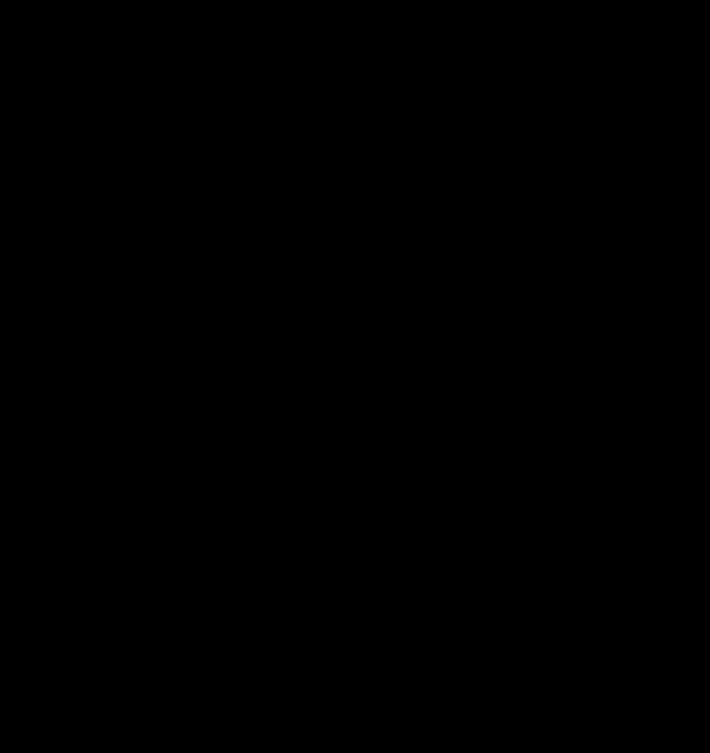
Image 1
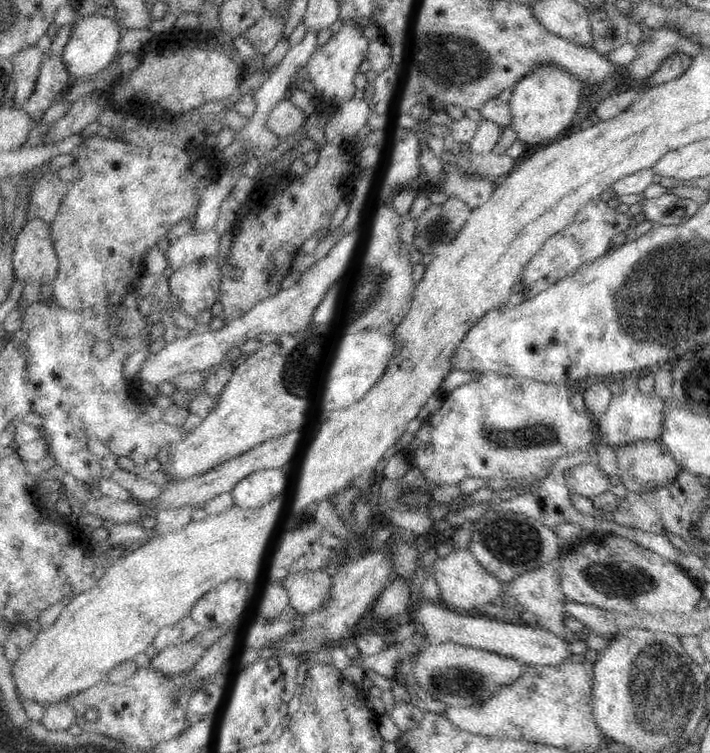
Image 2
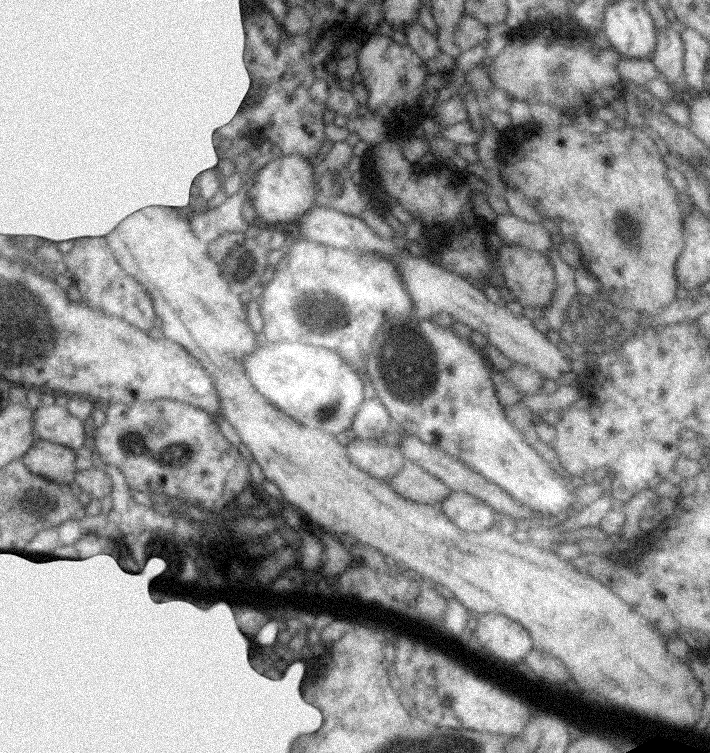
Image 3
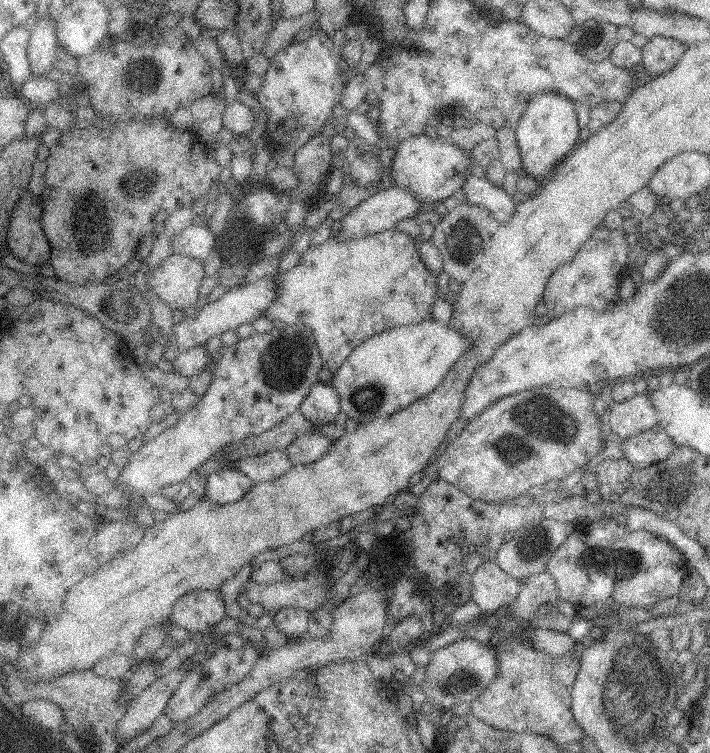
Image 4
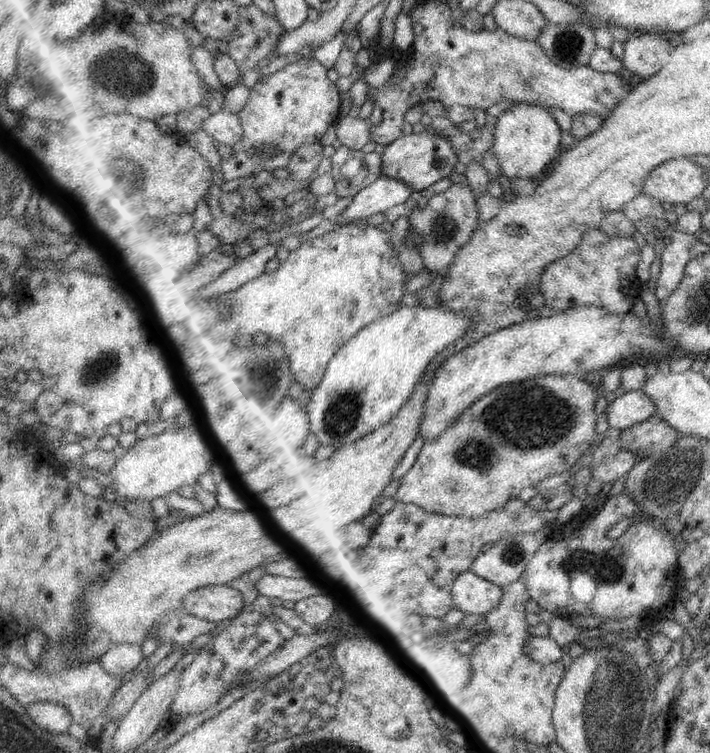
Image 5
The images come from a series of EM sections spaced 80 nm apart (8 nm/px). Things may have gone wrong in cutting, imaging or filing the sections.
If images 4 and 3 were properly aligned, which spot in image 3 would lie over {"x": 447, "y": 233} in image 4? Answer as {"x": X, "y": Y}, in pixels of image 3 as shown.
{"x": 255, "y": 254}

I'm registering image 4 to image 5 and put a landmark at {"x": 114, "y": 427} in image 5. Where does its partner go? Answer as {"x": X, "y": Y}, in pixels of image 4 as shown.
{"x": 102, "y": 446}

